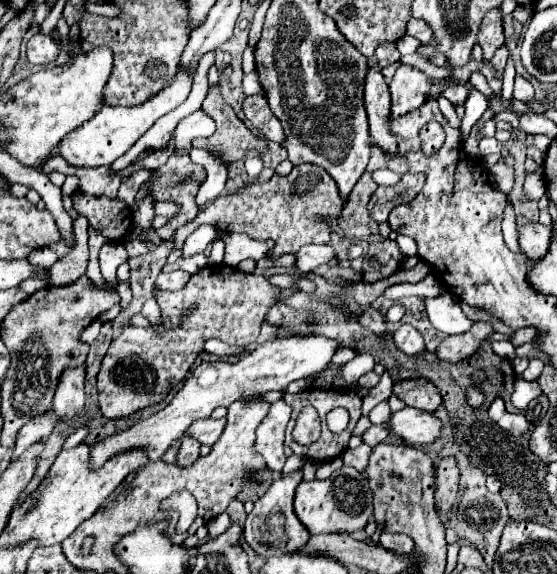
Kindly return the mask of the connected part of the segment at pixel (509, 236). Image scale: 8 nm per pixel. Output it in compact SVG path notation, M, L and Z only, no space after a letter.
M512 206L506 208L506 218L502 220L502 230L504 230L504 240L506 244L516 252L516 254L522 254L520 250L520 244L518 244L518 228L516 228L516 218L514 218L514 210Z

